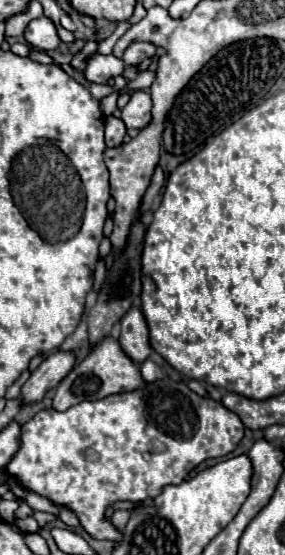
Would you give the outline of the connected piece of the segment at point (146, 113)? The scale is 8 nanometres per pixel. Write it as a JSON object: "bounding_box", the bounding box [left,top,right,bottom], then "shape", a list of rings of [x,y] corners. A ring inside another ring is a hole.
{"bounding_box":[122,91,152,129],"shape":[[[136,91],[136,93],[132,93],[130,103],[122,109],[122,121],[132,129],[142,129],[152,119],[150,109],[152,109],[150,95],[144,91]]]}

